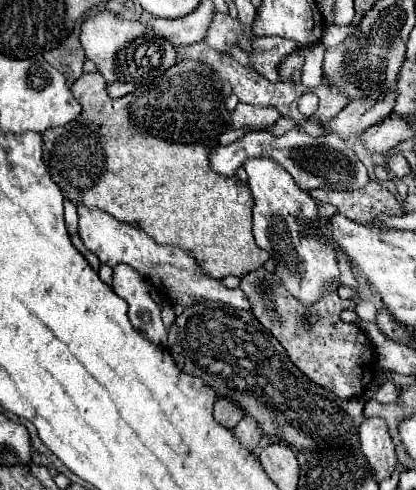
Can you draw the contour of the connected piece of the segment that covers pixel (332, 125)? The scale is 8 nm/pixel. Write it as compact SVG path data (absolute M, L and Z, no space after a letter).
M386 93L384 101L354 101L350 107L340 111L334 119L322 125L326 133L334 133L342 137L344 141L350 137L356 137L364 133L370 125L376 125L378 121L386 119L394 107L396 93Z

